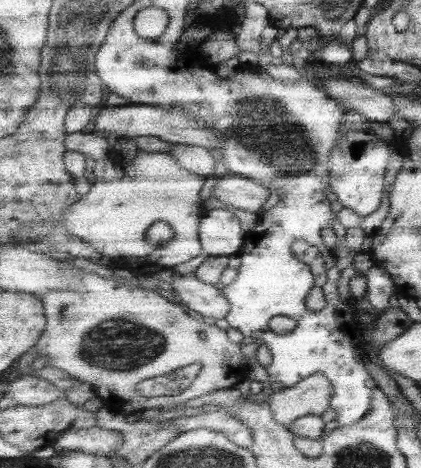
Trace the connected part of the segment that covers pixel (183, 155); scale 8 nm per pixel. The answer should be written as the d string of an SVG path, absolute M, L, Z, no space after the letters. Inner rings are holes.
M173 145L173 151L169 153L173 159L177 159L177 163L201 177L209 177L209 175L217 175L217 163L215 157L209 149L203 147L185 147L185 145Z

